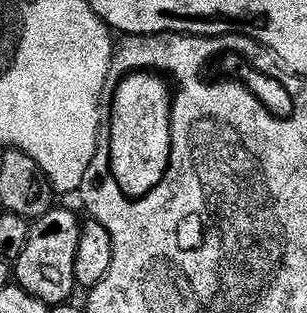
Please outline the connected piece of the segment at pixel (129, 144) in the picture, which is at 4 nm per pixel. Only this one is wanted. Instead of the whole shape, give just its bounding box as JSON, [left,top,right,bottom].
[107,71,179,200]

